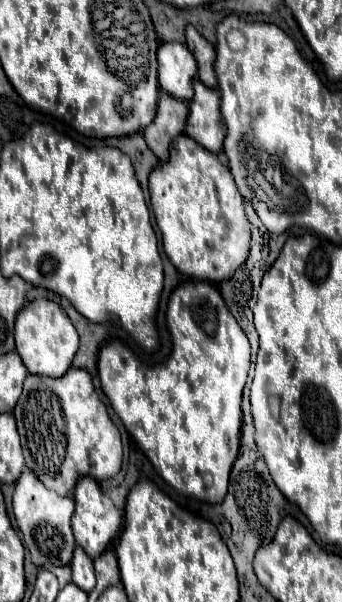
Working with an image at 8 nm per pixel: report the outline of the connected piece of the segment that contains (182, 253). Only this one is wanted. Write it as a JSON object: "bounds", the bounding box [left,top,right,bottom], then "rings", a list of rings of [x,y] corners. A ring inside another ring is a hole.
{"bounds":[148,135,248,283],"rings":[[[180,135],[170,145],[168,161],[162,161],[152,169],[148,177],[148,189],[156,225],[162,233],[162,245],[172,265],[180,273],[200,281],[218,283],[230,279],[248,257],[248,219],[244,213],[244,199],[238,193],[234,179],[222,159],[216,153],[204,149],[200,143]]]}

